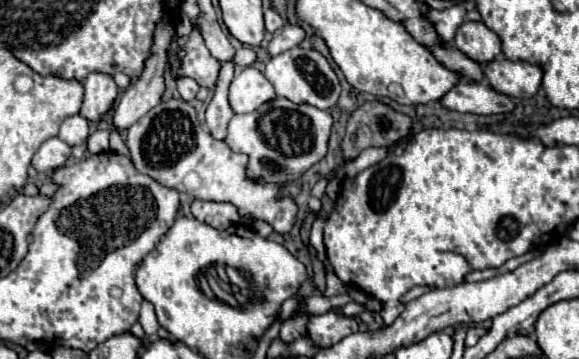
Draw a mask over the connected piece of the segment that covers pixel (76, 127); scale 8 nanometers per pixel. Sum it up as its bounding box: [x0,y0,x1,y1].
[58,114,90,146]

